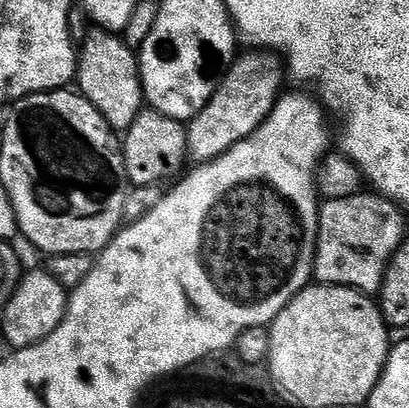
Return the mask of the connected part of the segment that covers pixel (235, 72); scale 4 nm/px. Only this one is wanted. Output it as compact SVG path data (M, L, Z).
M244 56L238 57L229 70L226 71L222 83L213 93L211 101L198 113L196 118L190 121L187 128L188 157L192 161L193 159L197 161L197 164L211 163L214 159L224 155L230 148L254 134L277 105L282 93L281 84L283 80L285 81L285 74L282 69L280 71L273 66L260 62L255 56L247 58L244 58Z

